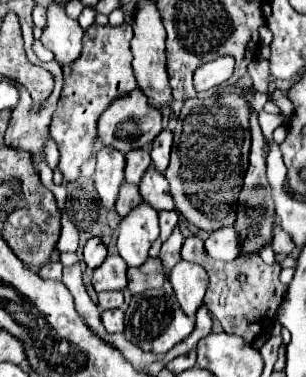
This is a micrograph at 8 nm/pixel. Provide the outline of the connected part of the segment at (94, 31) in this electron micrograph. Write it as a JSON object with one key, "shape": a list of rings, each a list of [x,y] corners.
{"shape":[[[93,23],[83,35],[81,59],[77,59],[77,63],[71,63],[69,67],[63,67],[65,85],[59,97],[57,111],[53,113],[51,137],[59,147],[59,171],[67,181],[75,181],[79,177],[79,167],[93,157],[93,141],[99,115],[113,103],[113,99],[125,97],[137,87],[131,69],[131,37],[133,29],[127,23],[119,27]]]}

